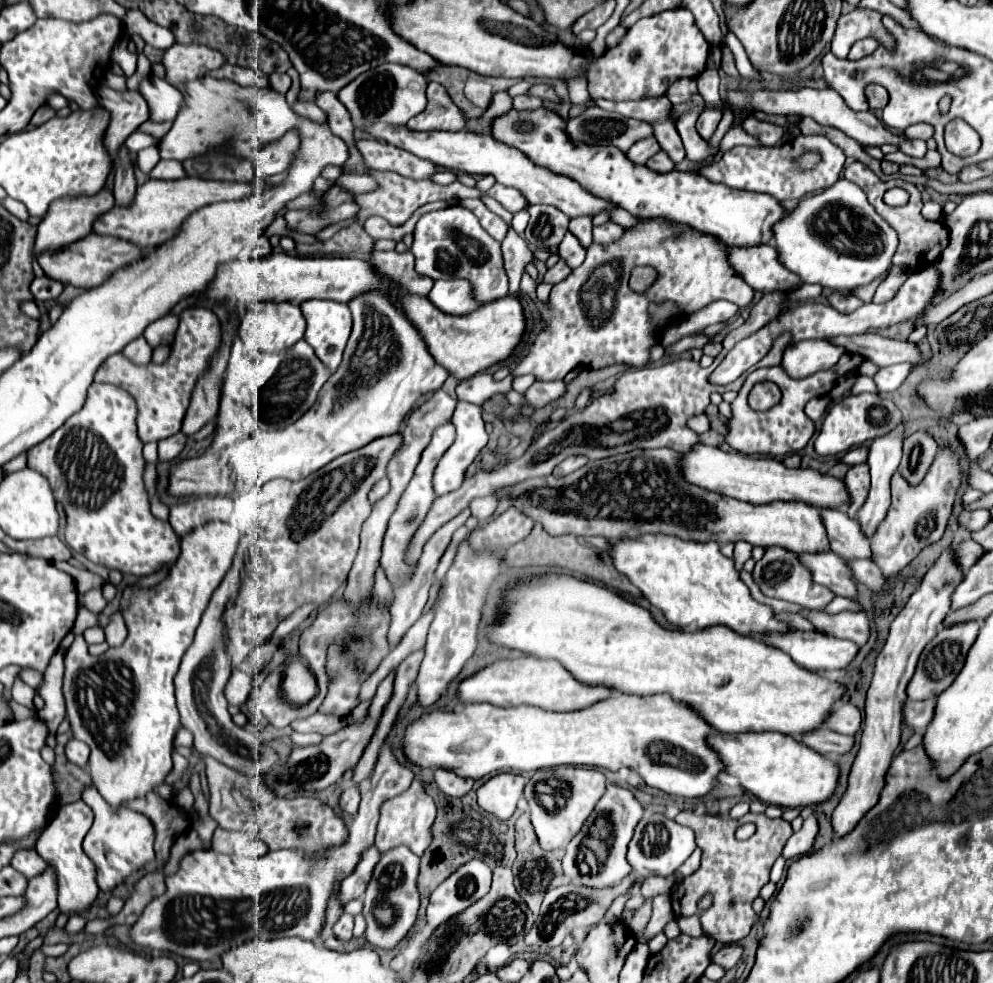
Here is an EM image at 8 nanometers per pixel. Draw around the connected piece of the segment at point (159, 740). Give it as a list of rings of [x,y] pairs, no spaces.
[[[211,522],[189,532],[181,540],[181,554],[169,568],[167,578],[149,590],[139,590],[133,598],[133,604],[123,612],[129,636],[119,648],[109,648],[101,656],[91,656],[85,652],[85,640],[77,636],[65,654],[63,694],[67,700],[67,718],[71,722],[73,736],[89,744],[89,774],[99,794],[113,808],[123,808],[129,800],[155,792],[155,788],[165,782],[167,774],[173,768],[173,740],[181,728],[181,716],[175,706],[173,678],[179,670],[185,650],[193,642],[195,630],[201,622],[205,606],[211,600],[211,594],[231,568],[237,544],[239,536],[229,524],[223,522]]]

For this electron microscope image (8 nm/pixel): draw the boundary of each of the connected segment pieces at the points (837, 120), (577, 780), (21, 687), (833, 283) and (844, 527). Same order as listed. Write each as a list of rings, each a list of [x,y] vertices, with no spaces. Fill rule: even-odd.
[[[803,88],[803,90],[795,90],[795,92],[781,92],[781,90],[771,90],[771,92],[765,92],[765,90],[755,90],[755,92],[745,92],[745,90],[737,90],[737,92],[729,92],[727,94],[729,102],[731,104],[737,104],[737,106],[747,106],[749,110],[753,108],[759,108],[767,114],[781,114],[781,116],[789,116],[789,114],[799,114],[799,116],[809,116],[813,118],[817,124],[821,126],[835,126],[839,130],[843,130],[847,136],[851,136],[853,140],[857,140],[861,146],[883,146],[883,144],[893,144],[893,146],[899,146],[901,152],[905,152],[907,156],[911,158],[923,158],[925,152],[927,152],[927,146],[923,140],[909,140],[905,134],[893,134],[889,132],[877,118],[873,112],[855,112],[851,110],[843,98],[831,90],[831,88],[825,88],[825,90],[815,90],[815,88]]]
[[[559,766],[559,768],[549,768],[549,770],[535,772],[525,792],[527,792],[525,798],[531,806],[531,824],[533,824],[533,830],[535,830],[537,838],[539,838],[541,850],[559,850],[559,848],[565,848],[573,840],[577,830],[581,830],[581,826],[585,824],[585,820],[593,812],[595,804],[603,796],[605,776],[599,770],[593,770],[593,768]],[[539,786],[547,788],[547,792],[555,800],[565,800],[565,804],[559,808],[557,802],[555,802],[555,810],[547,810],[539,800]]]
[[[17,678],[15,684],[13,684],[13,688],[11,688],[11,698],[13,698],[15,702],[23,704],[23,706],[29,706],[31,710],[37,710],[35,704],[33,704],[33,696],[35,696],[35,690],[33,690],[31,686],[23,684],[23,682]]]
[[[839,178],[835,182],[835,186],[831,186],[829,190],[825,190],[821,194],[803,198],[799,202],[797,210],[789,212],[781,222],[775,224],[773,244],[775,244],[779,260],[783,262],[785,268],[789,268],[793,274],[797,274],[803,282],[821,284],[823,288],[829,288],[833,292],[851,292],[851,290],[855,290],[859,286],[867,286],[873,280],[877,280],[879,276],[883,276],[891,268],[891,258],[899,246],[897,232],[893,230],[893,226],[889,226],[889,222],[885,222],[877,214],[877,210],[873,210],[865,192],[857,184],[853,184],[845,178]],[[863,230],[867,230],[873,236],[873,240],[867,244],[857,240],[857,234]]]
[[[821,510],[821,518],[835,554],[847,562],[853,558],[873,560],[871,540],[861,534],[861,524],[855,518],[849,518],[847,512],[841,510]]]

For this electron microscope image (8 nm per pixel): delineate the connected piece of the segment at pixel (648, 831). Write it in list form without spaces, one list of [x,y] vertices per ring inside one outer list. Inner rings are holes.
[[[653,814],[649,818],[643,818],[637,824],[633,842],[629,844],[627,860],[629,860],[631,868],[633,868],[633,872],[637,876],[641,876],[641,878],[647,878],[647,876],[671,876],[693,854],[695,848],[697,848],[697,844],[695,844],[695,834],[693,834],[691,828],[681,826],[675,820],[665,818],[663,814]],[[653,828],[655,828],[655,832],[653,832]],[[653,842],[657,842],[657,844],[653,844]]]

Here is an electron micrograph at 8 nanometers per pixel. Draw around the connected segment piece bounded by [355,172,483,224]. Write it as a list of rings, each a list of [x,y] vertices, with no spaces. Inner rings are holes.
[[[371,172],[377,182],[379,188],[375,192],[369,194],[357,194],[355,200],[361,206],[361,212],[357,214],[359,222],[365,222],[365,218],[369,216],[381,216],[391,224],[403,224],[409,220],[409,216],[423,204],[427,202],[435,202],[435,200],[463,200],[463,198],[481,198],[483,194],[477,188],[467,188],[461,182],[453,182],[449,186],[439,186],[433,184],[429,180],[411,180],[411,178],[403,178],[395,172]]]

